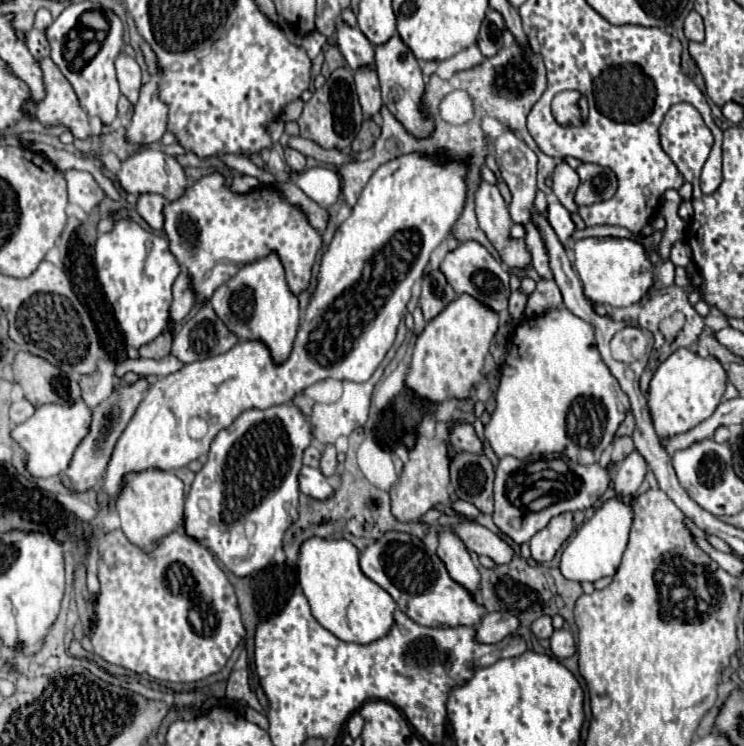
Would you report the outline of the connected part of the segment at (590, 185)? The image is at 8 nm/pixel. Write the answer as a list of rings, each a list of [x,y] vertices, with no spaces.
[[[583,163],[577,169],[577,173],[581,177],[581,185],[577,187],[575,193],[577,205],[593,205],[597,201],[609,199],[615,193],[617,179],[611,169],[593,163]]]

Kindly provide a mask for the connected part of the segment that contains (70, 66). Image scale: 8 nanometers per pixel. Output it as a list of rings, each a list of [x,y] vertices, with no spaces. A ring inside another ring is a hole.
[[[81,1],[69,5],[51,23],[47,39],[51,43],[51,59],[73,85],[81,107],[109,125],[117,117],[117,101],[121,97],[115,77],[115,59],[123,51],[123,21],[95,1]]]

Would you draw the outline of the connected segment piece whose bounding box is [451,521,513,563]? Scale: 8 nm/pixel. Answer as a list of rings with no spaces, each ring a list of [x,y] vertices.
[[[475,521],[455,525],[451,529],[461,537],[465,547],[469,551],[475,551],[477,555],[487,555],[495,563],[509,563],[513,559],[513,547],[507,541],[503,541],[499,535],[495,535],[493,531]]]

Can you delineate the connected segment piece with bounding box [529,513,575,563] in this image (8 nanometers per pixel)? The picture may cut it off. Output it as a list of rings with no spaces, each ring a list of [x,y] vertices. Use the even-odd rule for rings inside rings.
[[[561,513],[553,517],[547,523],[547,527],[543,527],[531,537],[529,541],[531,557],[537,563],[549,563],[557,555],[561,545],[567,541],[567,537],[573,533],[573,529],[575,529],[573,513]]]

